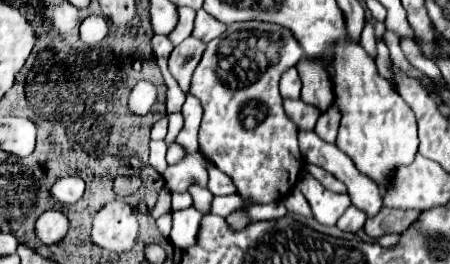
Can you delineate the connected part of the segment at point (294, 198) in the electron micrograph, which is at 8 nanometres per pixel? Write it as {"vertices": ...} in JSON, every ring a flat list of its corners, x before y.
{"vertices":[[292,188,292,190,288,192,288,198,284,198,282,202,284,202,284,206,288,208,288,212,292,212,292,214,312,216,310,206,308,206,308,202,306,202,304,194,300,194,300,190,296,190,296,188]]}

